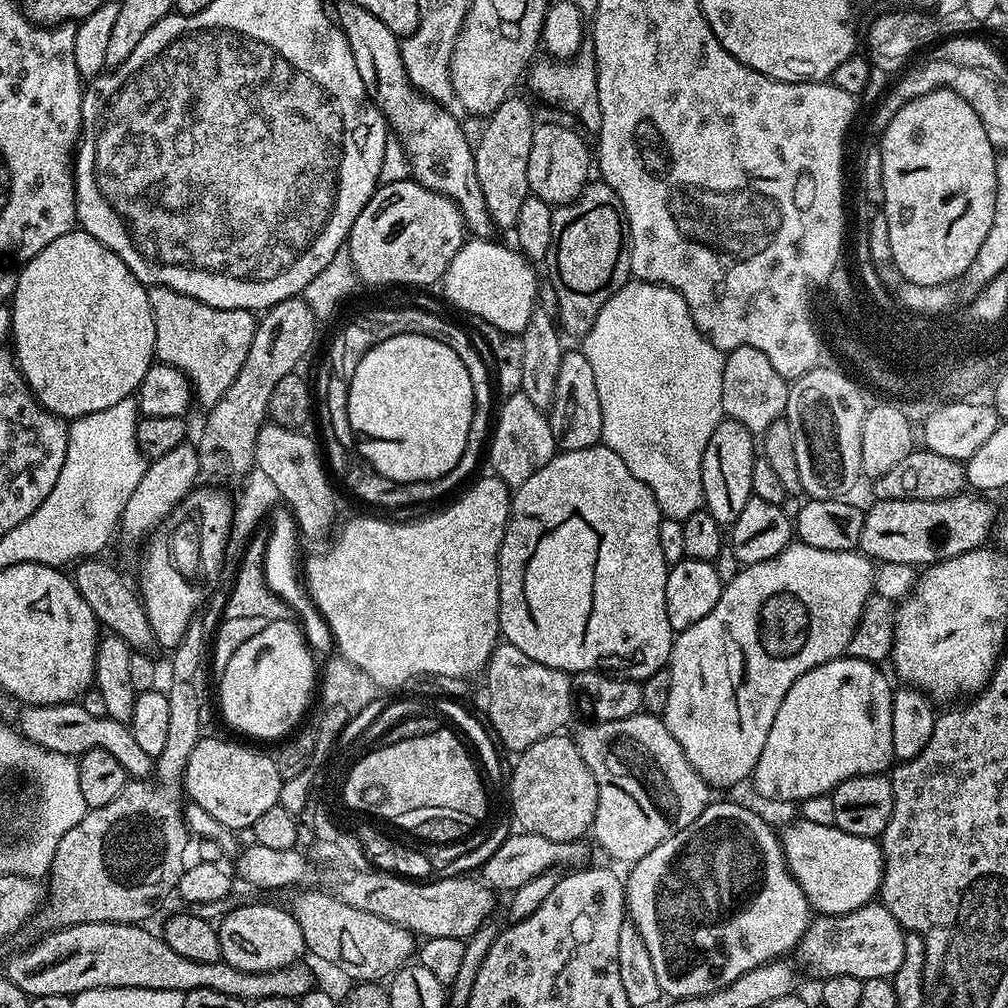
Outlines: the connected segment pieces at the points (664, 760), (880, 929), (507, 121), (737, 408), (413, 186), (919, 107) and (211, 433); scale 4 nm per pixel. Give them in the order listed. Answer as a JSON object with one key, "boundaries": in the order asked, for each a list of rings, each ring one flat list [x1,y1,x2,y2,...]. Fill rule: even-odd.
{"boundaries":[[[637,714,630,718,587,723,574,732,574,739,598,786,598,810,590,832,596,835,606,855,627,862,646,858,654,846,666,842,666,838,678,834,678,830,686,830,686,826,690,826,690,822,708,808,710,786,700,777,698,770,690,766,682,746,678,746,674,734,668,732,661,717]],[[879,902,864,904,858,910,841,916,817,915,806,934,794,949,797,956,814,975,853,976,859,980,891,978,904,958,904,934,899,922]],[[517,98,503,100,494,110,492,115,483,121,480,129,480,138,475,141,476,173,478,174,478,186,482,188,482,198,486,200,486,210,490,212,490,218,497,229,515,229,518,222,518,214,522,210,522,202,530,195,528,186,528,167,530,166,530,142,532,141,532,129,534,119,527,104]],[[738,346,724,358,722,374,722,410,727,419,742,422,746,430,763,434,775,420,788,410,788,389,784,376,770,366,770,358,754,346]],[[409,178,377,187,366,206,362,206,362,214,354,218,354,226,348,231,346,251,363,283,365,280,368,284,432,284,435,280,436,283,443,281,444,271,464,243,464,219,456,203]],[[939,88,930,94,922,94,913,101,908,102,902,110,895,114,884,132,878,136,880,141,880,155,878,161,881,164,881,181,886,186,886,204,883,207,883,214,889,223,890,254,892,255,892,267,896,272,900,271,905,281,916,283,918,286,938,286,949,284,952,280,959,278,968,266,975,260,975,255,982,247,986,234,990,231,994,219,994,198,995,198,995,162,998,155,997,149,992,149,993,137,982,126,982,118,974,114,970,102,962,98,957,92,951,92,949,88]],[[303,298,278,302,259,317,256,333,250,342,250,354,238,370,238,378,226,390,226,394,211,405,204,433,198,439,200,476,209,485,225,486,231,480,243,481,256,462,256,439,266,423,268,402,275,386,286,375,297,371,296,363,307,354,316,340,316,315]]]}

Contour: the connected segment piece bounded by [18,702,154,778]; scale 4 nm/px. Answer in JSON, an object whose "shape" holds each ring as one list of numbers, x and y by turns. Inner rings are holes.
{"shape":[[80,702,66,704,38,704,21,707,18,731,25,740,37,744,47,752,57,752,67,756,81,757,92,748,106,750,106,754,114,754,124,767,125,773,132,778,144,778,153,771,153,757,148,756,138,746,131,727,123,720,112,720,109,716,91,717,83,709]]}

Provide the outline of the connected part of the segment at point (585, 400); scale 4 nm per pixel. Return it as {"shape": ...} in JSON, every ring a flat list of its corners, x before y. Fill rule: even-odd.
{"shape":[[568,350,563,353,547,417,559,451,586,450,601,443,602,406,598,402,598,382,594,382,594,370,590,367,590,362,586,362,583,351]]}

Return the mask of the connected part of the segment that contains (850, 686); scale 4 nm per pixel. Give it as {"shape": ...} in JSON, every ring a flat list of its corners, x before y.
{"shape":[[845,654,838,660,814,666,814,670,806,670,806,674,786,690,786,698,782,706,778,706,774,726,770,726,766,746,762,746,762,754,756,763,754,781,756,792,762,799,799,802,827,796,832,789,846,782,846,778,883,773,893,763,891,710,894,688,888,685,880,671,877,665]]}

